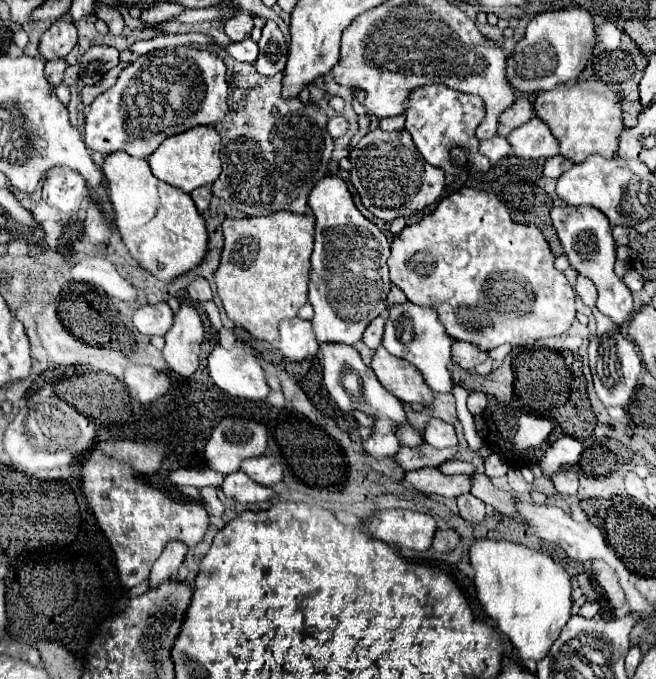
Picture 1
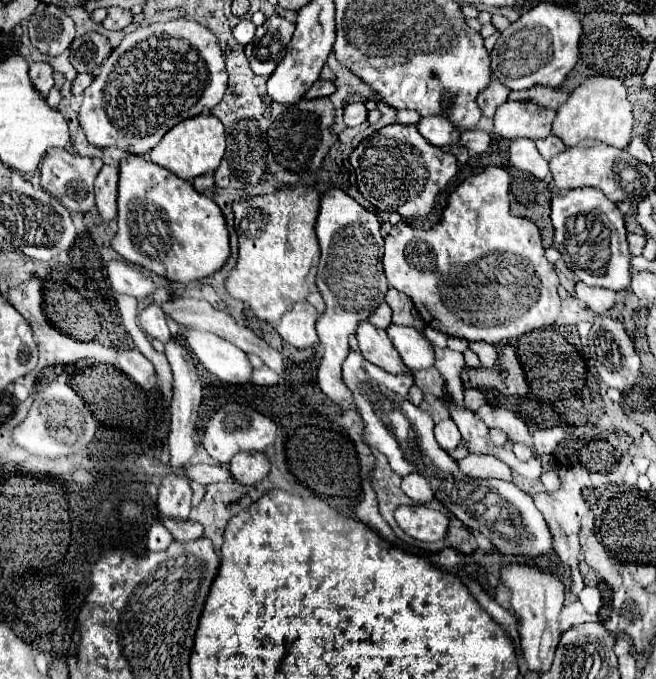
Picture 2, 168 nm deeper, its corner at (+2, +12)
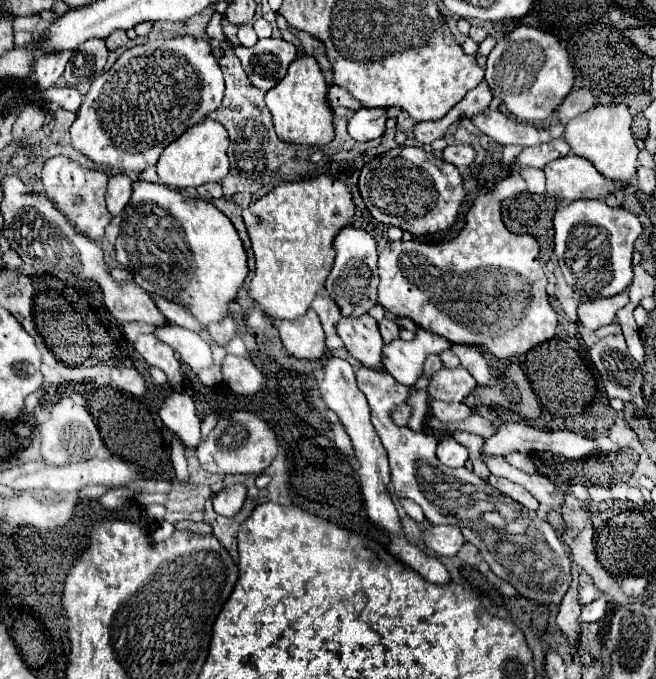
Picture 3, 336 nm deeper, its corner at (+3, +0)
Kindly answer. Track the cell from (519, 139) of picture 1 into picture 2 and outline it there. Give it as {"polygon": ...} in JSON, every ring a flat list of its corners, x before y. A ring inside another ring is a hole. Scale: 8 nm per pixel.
{"polygon":[[506,102,494,116,494,132,498,136,516,140,530,138,540,140,550,136,554,110,534,102]]}

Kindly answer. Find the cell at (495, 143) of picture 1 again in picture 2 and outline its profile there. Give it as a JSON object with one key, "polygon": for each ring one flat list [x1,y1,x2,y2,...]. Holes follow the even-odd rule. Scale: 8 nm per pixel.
{"polygon":[[466,130,462,132,462,146,466,146,474,154,484,154,492,144,492,134,482,130]]}

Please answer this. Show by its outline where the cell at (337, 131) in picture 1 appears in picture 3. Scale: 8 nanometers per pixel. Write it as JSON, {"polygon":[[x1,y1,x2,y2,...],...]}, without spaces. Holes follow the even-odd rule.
{"polygon":[[361,108,355,112,347,124,349,136,355,142,367,142,381,138,385,134,385,122,387,122,387,110,383,108]]}

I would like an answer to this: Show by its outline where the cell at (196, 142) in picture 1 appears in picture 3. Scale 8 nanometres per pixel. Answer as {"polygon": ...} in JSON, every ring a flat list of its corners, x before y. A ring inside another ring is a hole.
{"polygon":[[203,120,201,124,189,128,189,132,183,132,173,144,169,144,169,148,165,148,161,160,157,162,159,180,173,190,197,188,205,182,221,182,229,172,227,146,229,146,229,136,225,128,219,122]]}

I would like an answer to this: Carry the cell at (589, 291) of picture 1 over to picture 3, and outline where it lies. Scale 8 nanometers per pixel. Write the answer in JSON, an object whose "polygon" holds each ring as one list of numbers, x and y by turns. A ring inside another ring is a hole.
{"polygon":[[621,292,613,298,597,298,595,302,581,302,577,308,579,322,587,330,597,330,615,320,617,310,621,310,629,302,629,294]]}

